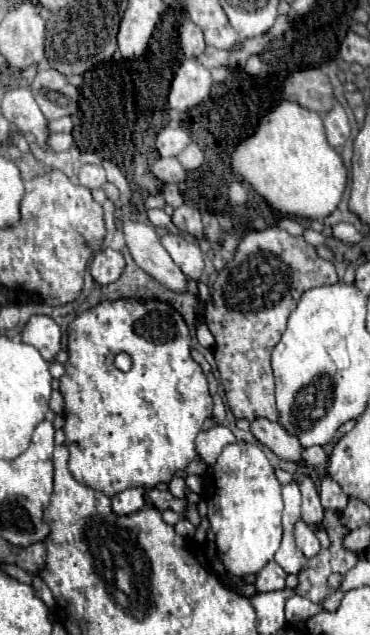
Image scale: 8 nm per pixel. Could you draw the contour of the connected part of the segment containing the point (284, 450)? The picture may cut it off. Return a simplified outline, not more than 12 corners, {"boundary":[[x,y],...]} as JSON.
{"boundary":[[256,419],[252,435],[284,461],[302,461],[304,447],[280,423]]}

